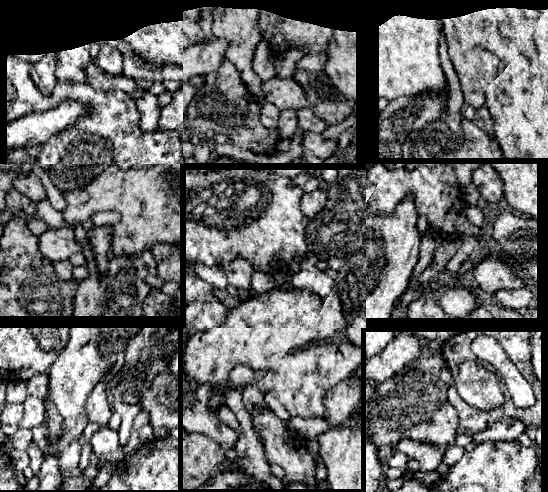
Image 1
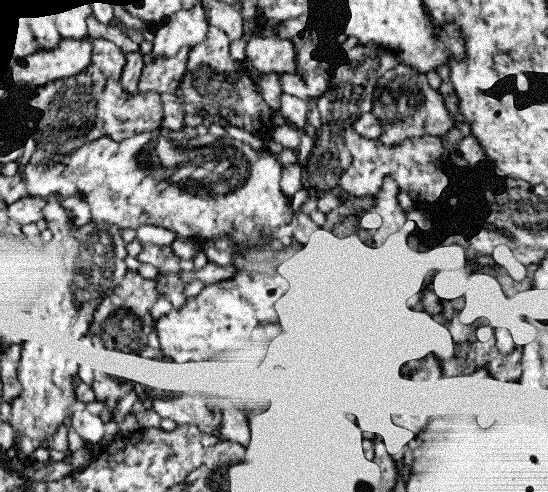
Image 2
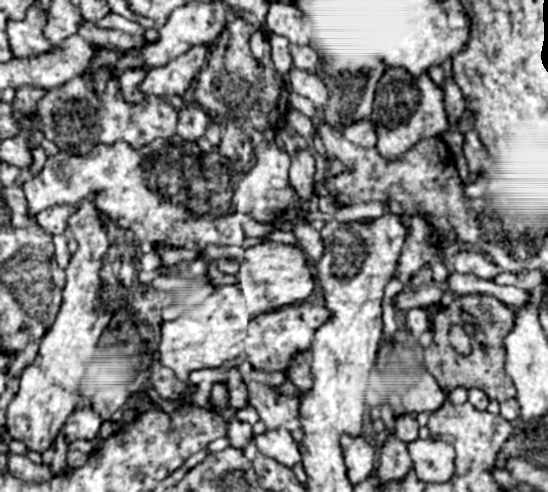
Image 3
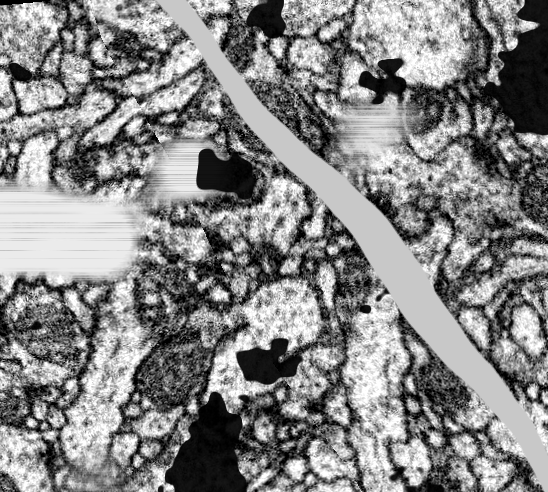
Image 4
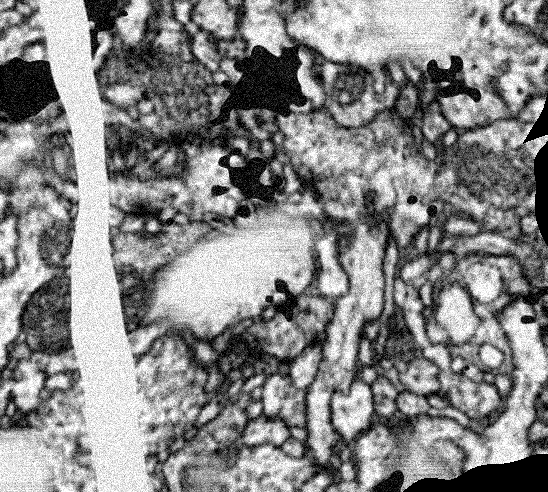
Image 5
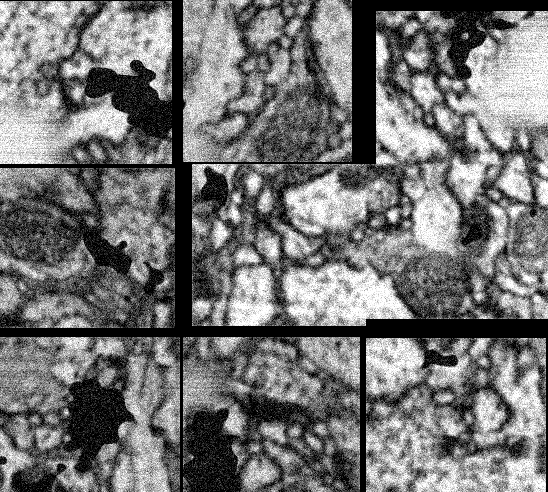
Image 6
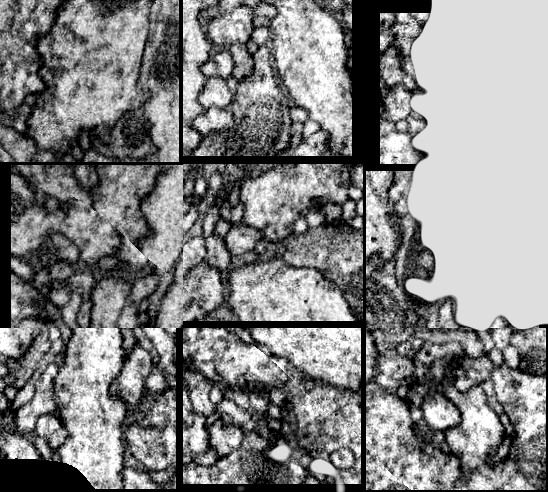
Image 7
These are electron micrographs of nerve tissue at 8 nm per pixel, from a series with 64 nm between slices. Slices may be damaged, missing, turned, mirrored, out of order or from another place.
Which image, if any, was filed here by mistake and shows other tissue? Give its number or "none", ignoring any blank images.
none

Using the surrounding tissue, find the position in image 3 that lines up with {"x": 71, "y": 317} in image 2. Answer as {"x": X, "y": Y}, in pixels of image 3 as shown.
{"x": 81, "y": 340}

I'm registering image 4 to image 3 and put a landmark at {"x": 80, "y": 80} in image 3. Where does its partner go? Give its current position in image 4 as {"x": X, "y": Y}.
{"x": 89, "y": 128}

